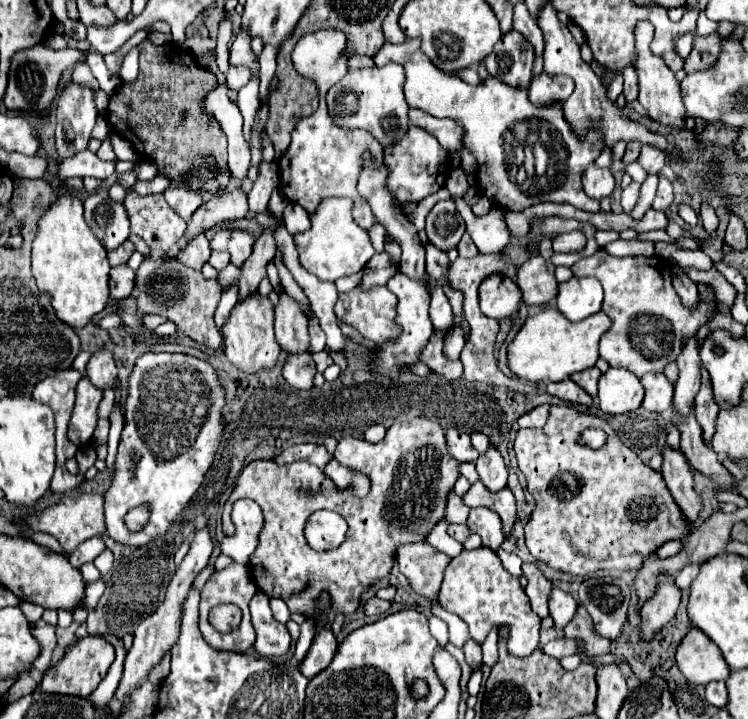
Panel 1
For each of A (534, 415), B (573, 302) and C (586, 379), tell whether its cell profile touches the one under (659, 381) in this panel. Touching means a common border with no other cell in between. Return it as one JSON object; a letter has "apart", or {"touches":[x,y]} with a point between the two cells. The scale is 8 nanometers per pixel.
{"A":"apart","B":"apart","C":"apart"}

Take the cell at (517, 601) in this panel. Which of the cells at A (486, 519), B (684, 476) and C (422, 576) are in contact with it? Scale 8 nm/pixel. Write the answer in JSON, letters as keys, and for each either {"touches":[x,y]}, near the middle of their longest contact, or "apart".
{"A":{"touches":[489,548]},"B":"apart","C":{"touches":[442,579]}}

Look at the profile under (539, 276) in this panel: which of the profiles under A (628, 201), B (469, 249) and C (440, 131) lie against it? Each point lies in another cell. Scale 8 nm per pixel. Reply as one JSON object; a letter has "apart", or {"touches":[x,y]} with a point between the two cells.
{"A":"apart","B":"apart","C":"apart"}

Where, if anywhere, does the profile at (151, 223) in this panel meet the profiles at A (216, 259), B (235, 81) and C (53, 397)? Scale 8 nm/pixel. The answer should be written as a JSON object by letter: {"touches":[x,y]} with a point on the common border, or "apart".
{"A":"apart","B":"apart","C":"apart"}

